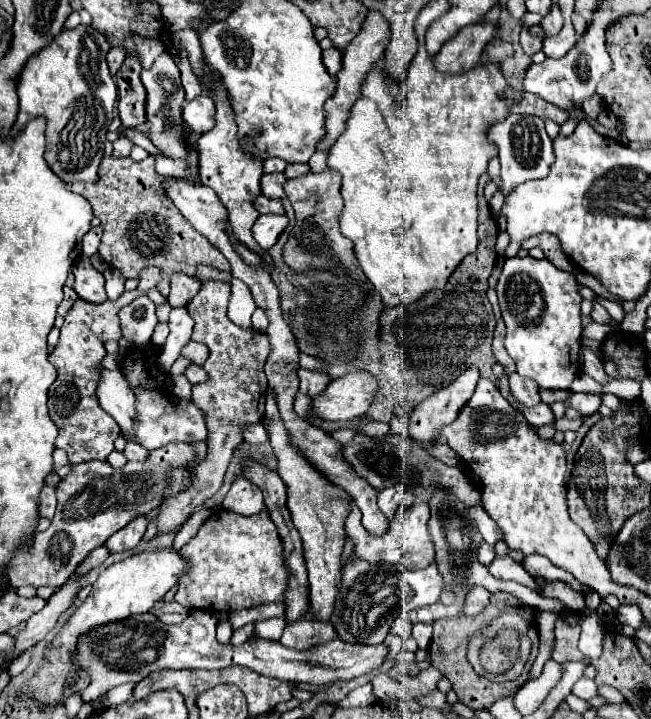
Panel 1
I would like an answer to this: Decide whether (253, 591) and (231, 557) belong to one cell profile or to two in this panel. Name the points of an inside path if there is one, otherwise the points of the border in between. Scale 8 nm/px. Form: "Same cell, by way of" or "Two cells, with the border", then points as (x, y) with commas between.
Same cell, by way of (247, 585), (237, 578)

